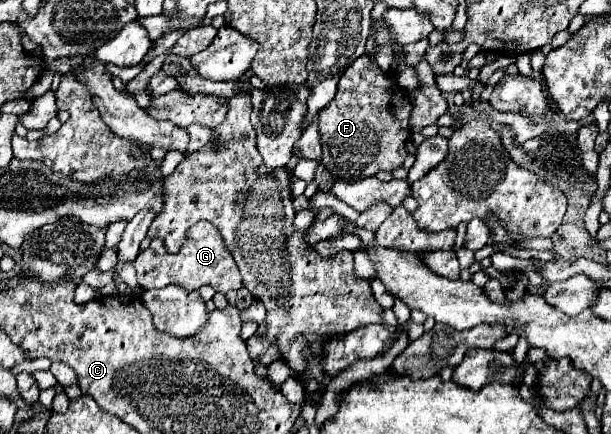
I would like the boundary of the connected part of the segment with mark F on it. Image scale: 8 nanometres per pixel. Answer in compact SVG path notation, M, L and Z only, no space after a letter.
M369 54L359 56L339 78L339 90L333 102L319 114L319 136L323 148L323 166L339 180L357 182L369 176L375 176L381 170L395 170L403 164L407 150L405 144L411 136L407 128L407 120L411 114L411 102L407 92L397 84L391 72L383 72Z

